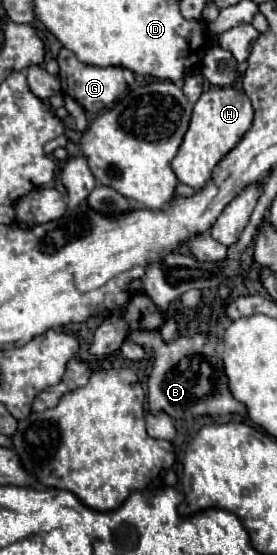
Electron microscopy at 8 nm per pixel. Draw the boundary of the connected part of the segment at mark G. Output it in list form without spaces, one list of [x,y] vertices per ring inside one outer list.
[[[62,48],[58,52],[58,64],[60,64],[60,82],[62,82],[62,92],[72,96],[86,112],[100,112],[115,103],[116,98],[135,82],[135,75],[127,68],[121,66],[108,66],[108,68],[98,68],[88,64],[82,64],[68,48]]]

